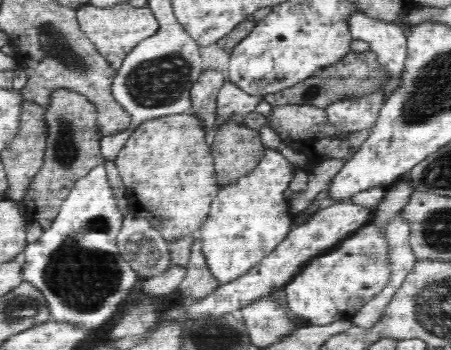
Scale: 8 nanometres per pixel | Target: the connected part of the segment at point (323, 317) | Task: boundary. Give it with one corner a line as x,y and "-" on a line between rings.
368,222
301,268
283,288
285,304
307,324
327,325
335,320
350,321
365,302
388,284
390,273
386,232

